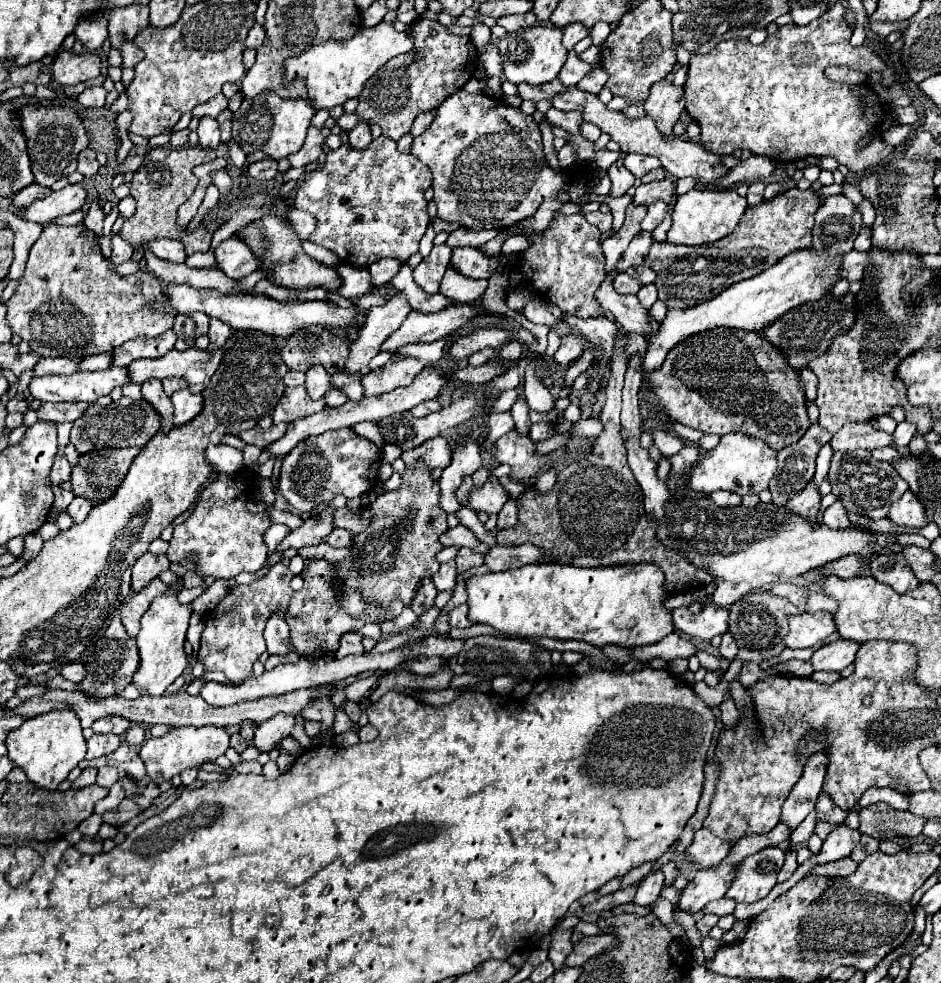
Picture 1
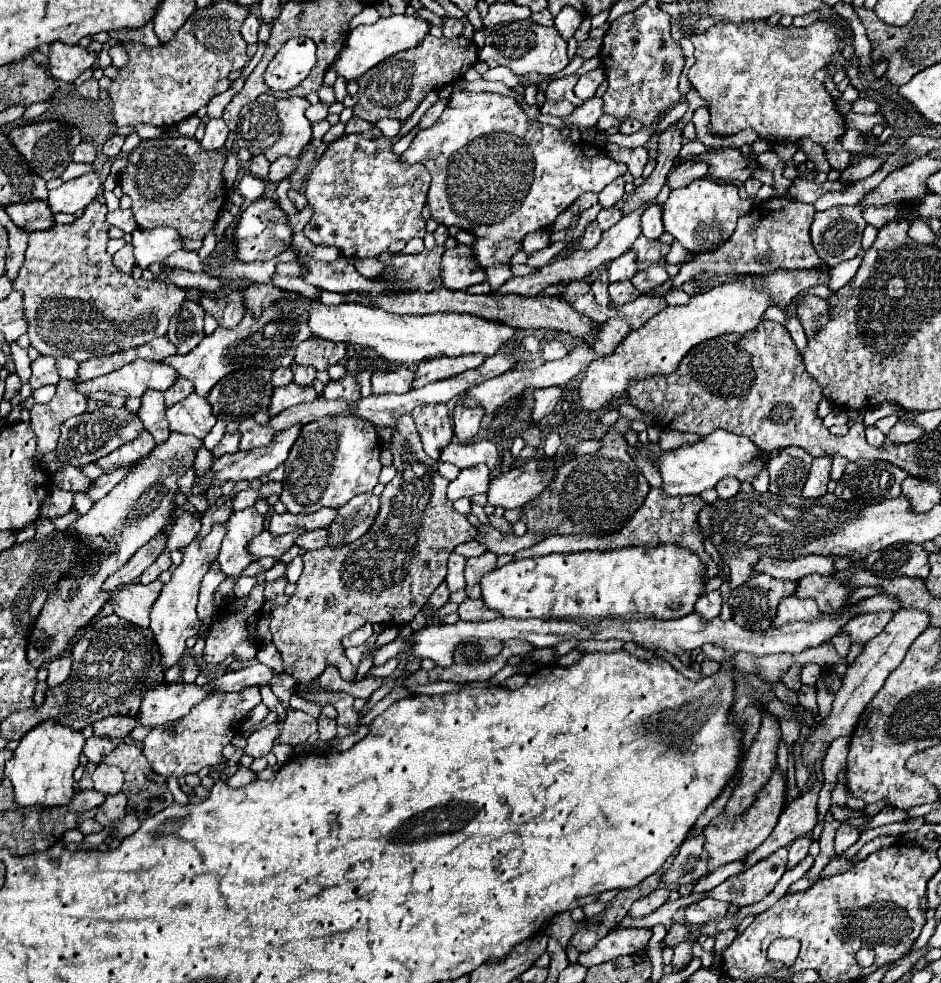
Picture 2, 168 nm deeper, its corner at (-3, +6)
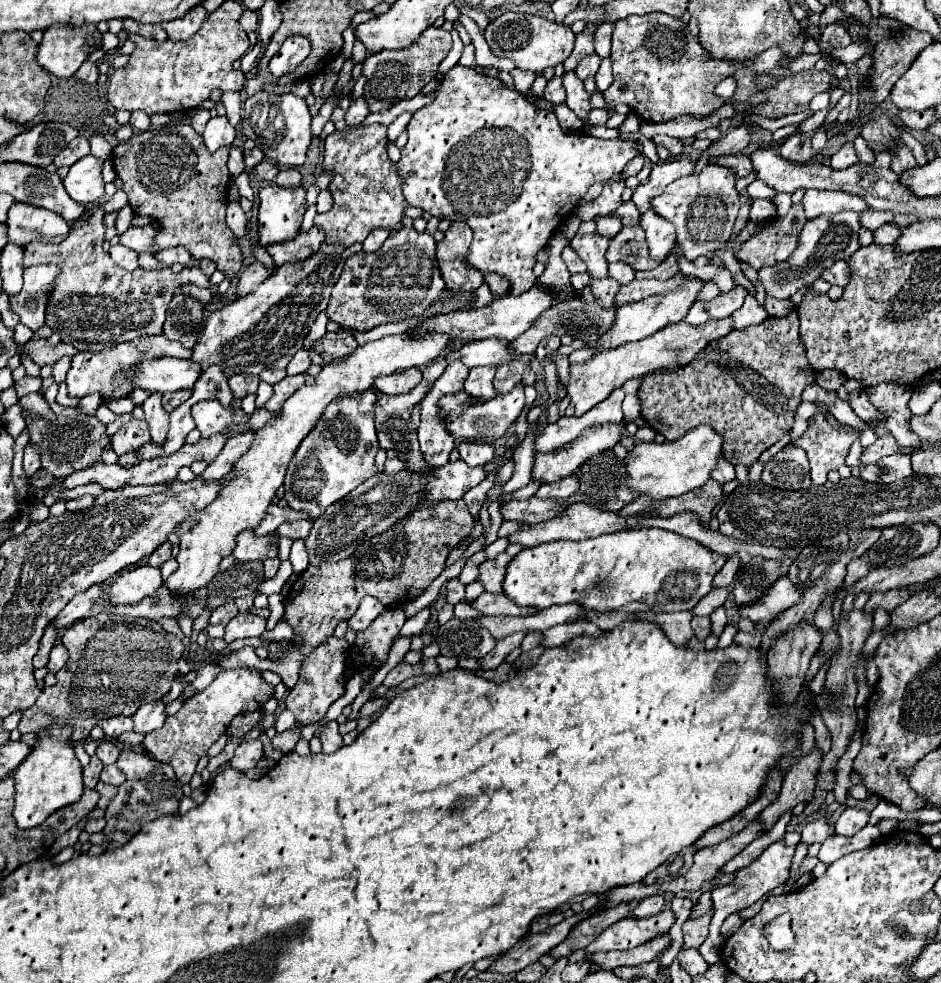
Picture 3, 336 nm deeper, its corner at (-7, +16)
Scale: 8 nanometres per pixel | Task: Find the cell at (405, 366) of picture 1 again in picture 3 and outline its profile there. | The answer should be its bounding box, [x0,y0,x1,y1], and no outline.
[374,368,422,394]

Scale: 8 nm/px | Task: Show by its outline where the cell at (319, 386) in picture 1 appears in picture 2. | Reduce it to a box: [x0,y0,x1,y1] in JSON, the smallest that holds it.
[292,364,316,386]

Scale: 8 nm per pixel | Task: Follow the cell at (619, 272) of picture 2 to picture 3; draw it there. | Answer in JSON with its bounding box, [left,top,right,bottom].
[608,264,634,284]

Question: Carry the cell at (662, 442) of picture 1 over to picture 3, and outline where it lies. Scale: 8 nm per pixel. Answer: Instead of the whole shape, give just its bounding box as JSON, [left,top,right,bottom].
[622,394,640,423]

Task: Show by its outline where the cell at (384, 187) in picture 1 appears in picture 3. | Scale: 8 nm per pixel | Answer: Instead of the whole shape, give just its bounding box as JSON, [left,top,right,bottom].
[314,124,406,248]

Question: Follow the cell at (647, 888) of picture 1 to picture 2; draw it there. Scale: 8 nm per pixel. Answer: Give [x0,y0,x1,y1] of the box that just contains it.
[632,886,670,918]

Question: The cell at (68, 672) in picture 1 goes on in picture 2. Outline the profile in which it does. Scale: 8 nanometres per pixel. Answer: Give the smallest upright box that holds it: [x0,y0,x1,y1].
[46,656,72,688]

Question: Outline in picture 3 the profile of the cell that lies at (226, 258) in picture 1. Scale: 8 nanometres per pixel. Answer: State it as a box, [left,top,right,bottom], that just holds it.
[258,184,306,244]

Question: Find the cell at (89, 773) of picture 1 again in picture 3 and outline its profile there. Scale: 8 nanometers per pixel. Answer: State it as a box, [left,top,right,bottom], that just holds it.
[84,756,102,788]

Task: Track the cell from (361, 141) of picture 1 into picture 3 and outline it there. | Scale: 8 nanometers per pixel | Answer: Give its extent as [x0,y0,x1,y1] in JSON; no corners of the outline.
[344,98,370,126]

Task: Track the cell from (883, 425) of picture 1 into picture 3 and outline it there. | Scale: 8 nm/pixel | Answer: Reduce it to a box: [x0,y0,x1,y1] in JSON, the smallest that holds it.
[866,384,914,446]

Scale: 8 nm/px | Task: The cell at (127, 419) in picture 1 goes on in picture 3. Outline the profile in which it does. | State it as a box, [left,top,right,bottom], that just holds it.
[20,392,110,478]

